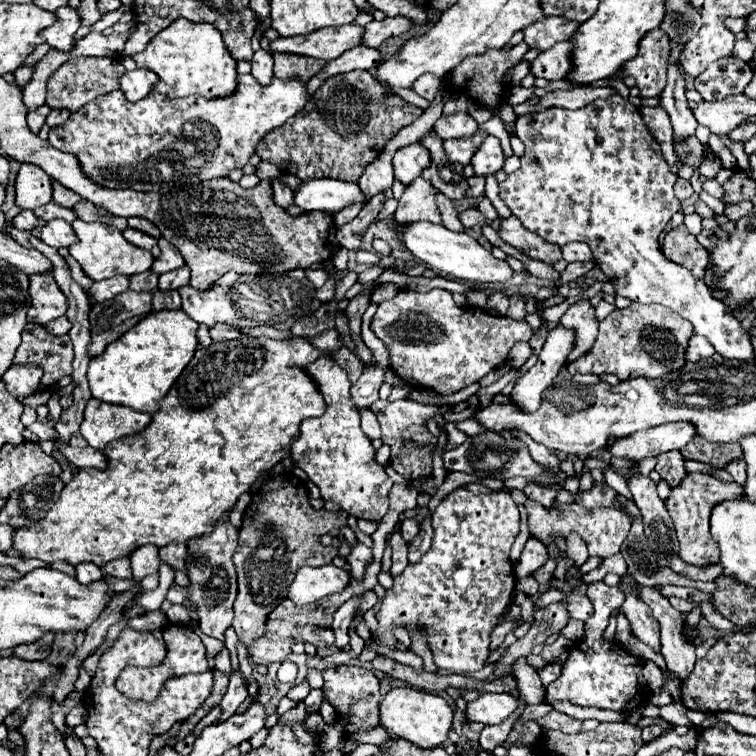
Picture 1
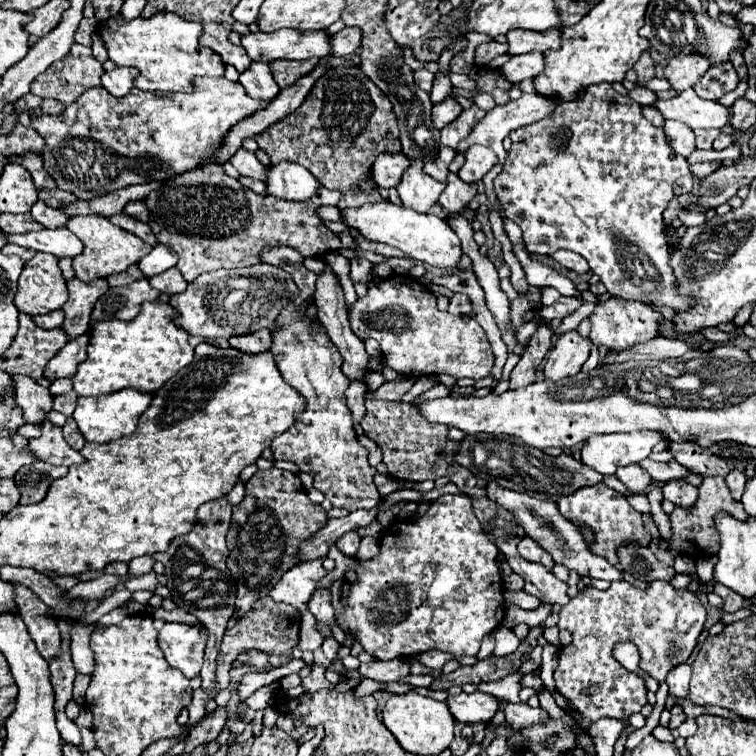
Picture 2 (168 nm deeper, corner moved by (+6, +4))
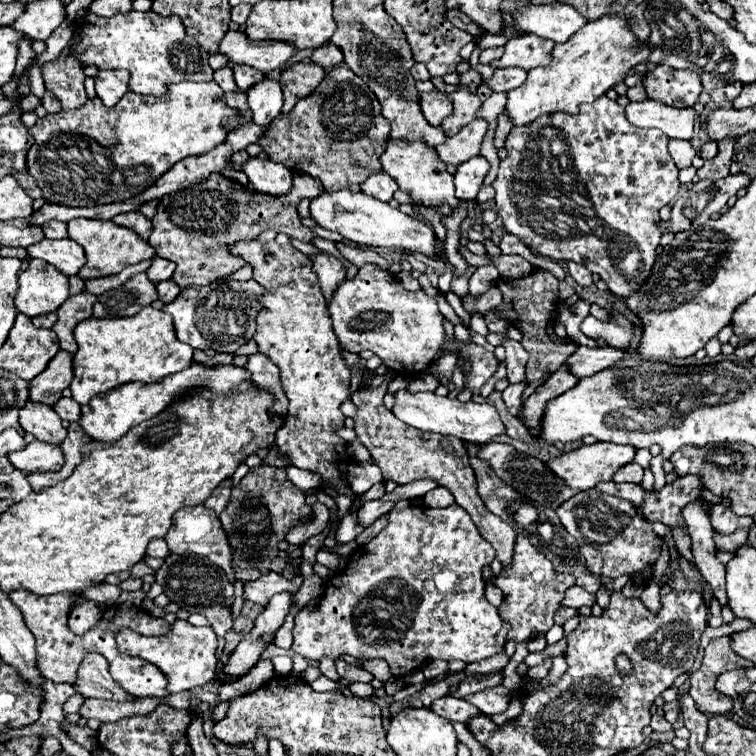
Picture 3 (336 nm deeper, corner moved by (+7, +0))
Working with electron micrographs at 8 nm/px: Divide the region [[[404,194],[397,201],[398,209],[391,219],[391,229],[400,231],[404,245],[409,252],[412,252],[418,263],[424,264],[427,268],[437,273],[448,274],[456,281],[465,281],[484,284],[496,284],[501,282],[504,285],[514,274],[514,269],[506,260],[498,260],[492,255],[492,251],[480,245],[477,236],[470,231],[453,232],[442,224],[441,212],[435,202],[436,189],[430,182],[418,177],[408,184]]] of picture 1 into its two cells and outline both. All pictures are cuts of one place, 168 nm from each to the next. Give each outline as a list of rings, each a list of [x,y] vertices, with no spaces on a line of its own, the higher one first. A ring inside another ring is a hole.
[[[418,177],[405,189],[397,201],[398,209],[392,216],[396,223],[410,225],[427,221],[442,224],[441,212],[435,202],[436,189],[430,182]]]
[[[391,219],[391,229],[400,231],[404,240],[404,245],[409,252],[412,252],[418,263],[424,264],[427,268],[437,271],[437,273],[448,274],[456,281],[465,281],[484,284],[496,284],[501,282],[504,285],[514,274],[514,269],[506,260],[498,260],[492,255],[492,251],[480,245],[477,236],[470,231],[453,232],[448,230],[443,224],[433,222],[416,222],[410,225],[396,223]]]

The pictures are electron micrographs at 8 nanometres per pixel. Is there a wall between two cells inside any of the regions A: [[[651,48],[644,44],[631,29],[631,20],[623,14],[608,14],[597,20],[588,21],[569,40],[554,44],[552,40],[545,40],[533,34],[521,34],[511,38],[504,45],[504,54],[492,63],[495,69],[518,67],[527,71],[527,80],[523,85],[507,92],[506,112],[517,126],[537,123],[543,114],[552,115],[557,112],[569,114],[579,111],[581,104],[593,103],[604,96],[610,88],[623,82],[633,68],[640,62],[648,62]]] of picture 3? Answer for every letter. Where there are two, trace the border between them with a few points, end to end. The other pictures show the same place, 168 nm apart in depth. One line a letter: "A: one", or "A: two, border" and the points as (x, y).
A: two, border (555, 44), (551, 51), (552, 59), (546, 65), (538, 65), (527, 71)

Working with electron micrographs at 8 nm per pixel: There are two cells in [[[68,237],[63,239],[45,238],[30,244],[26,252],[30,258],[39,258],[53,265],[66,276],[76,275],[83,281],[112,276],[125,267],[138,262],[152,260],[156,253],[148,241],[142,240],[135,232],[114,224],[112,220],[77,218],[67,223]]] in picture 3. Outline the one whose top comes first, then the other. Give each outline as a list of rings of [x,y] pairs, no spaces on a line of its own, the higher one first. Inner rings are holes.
[[[77,218],[67,223],[68,238],[75,240],[85,251],[85,265],[79,269],[76,276],[83,281],[112,276],[122,272],[125,267],[138,262],[152,260],[156,253],[148,241],[142,240],[135,232],[114,224],[112,220],[96,220],[90,218]]]
[[[45,238],[26,248],[30,258],[39,258],[53,265],[66,276],[79,273],[85,265],[85,251],[80,244],[71,238],[49,239]]]

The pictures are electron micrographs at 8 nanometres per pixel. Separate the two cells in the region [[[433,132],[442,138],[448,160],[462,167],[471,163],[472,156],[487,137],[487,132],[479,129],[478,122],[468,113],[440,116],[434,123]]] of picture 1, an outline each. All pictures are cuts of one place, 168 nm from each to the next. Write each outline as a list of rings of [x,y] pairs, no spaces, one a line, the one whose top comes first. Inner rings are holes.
[[[454,113],[442,115],[434,123],[433,132],[442,140],[468,138],[479,130],[478,122],[468,113]]]
[[[479,129],[474,136],[468,138],[455,138],[443,141],[443,150],[451,162],[457,162],[462,167],[471,163],[471,158],[478,151],[480,144],[487,137],[487,132]]]

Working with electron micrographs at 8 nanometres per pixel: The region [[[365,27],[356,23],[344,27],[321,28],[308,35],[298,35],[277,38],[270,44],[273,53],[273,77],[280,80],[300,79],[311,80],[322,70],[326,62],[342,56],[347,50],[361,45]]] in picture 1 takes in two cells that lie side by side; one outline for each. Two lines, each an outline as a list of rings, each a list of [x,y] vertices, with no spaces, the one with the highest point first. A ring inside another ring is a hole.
[[[356,23],[344,27],[321,28],[308,35],[277,38],[270,44],[270,48],[271,53],[284,52],[330,62],[347,50],[361,45],[364,32],[365,27]]]
[[[273,53],[273,77],[280,80],[311,80],[322,70],[326,62],[310,56],[291,55],[289,53]]]

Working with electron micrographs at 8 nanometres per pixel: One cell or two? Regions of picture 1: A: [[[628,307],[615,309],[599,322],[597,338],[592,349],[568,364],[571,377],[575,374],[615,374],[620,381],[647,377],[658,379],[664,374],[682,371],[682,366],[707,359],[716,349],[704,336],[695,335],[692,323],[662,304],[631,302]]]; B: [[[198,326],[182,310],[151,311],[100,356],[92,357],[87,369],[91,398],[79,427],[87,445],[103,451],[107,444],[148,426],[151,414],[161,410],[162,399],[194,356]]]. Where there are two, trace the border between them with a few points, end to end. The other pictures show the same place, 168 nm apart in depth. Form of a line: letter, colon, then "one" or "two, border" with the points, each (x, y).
A: two, border (694, 335), (689, 339), (685, 350), (685, 360), (688, 364)
B: two, border (91, 397), (146, 411), (150, 414)

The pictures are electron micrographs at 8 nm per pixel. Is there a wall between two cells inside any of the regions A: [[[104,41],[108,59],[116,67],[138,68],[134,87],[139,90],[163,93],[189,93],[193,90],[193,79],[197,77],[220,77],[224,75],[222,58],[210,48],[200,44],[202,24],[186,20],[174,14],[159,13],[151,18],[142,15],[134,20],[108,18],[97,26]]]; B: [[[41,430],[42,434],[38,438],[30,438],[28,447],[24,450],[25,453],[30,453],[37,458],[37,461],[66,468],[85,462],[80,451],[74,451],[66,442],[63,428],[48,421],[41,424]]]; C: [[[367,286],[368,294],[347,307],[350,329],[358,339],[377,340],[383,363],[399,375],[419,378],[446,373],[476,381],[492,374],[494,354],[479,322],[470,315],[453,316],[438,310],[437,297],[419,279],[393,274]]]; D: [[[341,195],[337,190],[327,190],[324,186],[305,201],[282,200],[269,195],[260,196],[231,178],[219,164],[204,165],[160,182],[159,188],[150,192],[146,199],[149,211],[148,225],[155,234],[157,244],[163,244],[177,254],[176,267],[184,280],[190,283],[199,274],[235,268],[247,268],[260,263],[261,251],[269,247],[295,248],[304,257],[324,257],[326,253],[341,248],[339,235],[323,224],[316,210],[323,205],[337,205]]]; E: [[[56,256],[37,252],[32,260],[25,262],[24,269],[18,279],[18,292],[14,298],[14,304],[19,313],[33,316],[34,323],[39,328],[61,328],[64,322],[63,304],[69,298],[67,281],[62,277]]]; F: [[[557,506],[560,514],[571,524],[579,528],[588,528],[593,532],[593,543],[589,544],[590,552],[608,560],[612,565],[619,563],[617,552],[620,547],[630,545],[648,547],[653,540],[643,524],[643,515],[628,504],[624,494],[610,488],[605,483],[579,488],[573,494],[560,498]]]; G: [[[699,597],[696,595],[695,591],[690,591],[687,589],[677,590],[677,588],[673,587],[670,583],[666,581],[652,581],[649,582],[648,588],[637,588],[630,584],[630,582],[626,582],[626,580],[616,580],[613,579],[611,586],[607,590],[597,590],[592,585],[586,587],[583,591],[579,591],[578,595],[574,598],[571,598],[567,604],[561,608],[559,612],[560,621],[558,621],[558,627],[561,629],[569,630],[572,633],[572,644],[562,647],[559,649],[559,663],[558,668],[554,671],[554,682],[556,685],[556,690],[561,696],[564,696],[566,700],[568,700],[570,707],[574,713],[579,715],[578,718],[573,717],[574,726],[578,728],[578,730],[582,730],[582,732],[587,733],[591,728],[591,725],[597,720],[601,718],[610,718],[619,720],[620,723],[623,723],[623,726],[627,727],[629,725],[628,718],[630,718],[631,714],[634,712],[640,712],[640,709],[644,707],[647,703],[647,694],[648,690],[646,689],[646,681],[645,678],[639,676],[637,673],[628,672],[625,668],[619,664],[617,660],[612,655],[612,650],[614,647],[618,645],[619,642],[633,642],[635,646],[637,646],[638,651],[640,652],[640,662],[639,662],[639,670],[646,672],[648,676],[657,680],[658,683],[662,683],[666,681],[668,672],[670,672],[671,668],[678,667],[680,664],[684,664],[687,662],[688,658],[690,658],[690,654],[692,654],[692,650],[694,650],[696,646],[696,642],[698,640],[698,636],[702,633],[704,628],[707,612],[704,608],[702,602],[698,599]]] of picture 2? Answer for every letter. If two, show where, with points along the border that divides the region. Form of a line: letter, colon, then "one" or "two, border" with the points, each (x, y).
A: one
B: one
C: one
D: one
E: two, border (60, 309), (53, 309), (47, 313), (33, 316)
F: one
G: one

